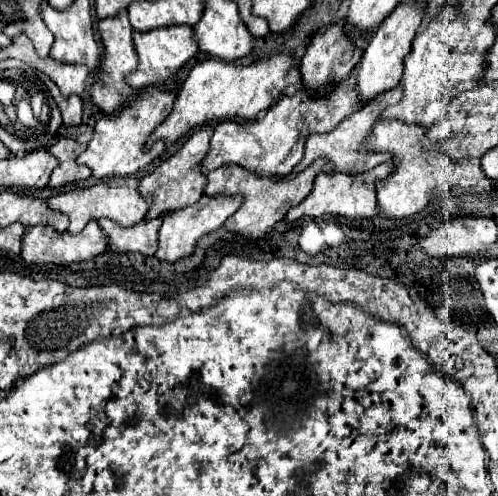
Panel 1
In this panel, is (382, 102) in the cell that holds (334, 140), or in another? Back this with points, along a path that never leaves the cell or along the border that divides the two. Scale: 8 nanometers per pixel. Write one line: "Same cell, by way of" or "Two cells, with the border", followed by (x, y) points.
Same cell, by way of (360, 124)

